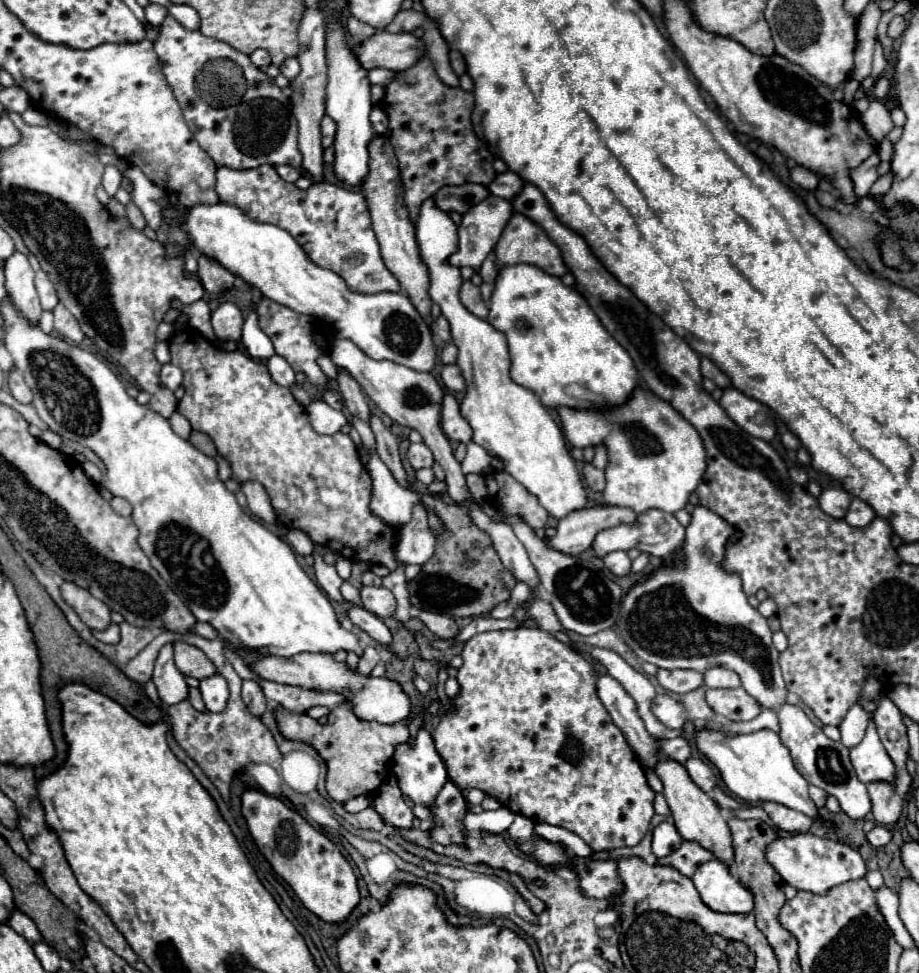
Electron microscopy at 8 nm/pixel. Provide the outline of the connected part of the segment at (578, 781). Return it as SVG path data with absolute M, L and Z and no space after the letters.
M519 627L519 629L511 629L511 631L487 631L487 633L479 633L475 637L471 637L465 647L463 647L463 667L457 673L457 679L461 683L461 693L457 699L453 699L453 707L455 713L445 713L441 723L437 725L433 739L435 739L435 747L437 753L441 755L449 779L459 787L459 789L481 789L483 793L495 797L503 807L511 809L513 813L525 815L535 823L549 823L549 825L557 825L563 827L575 835L579 835L593 851L613 851L619 847L635 847L645 831L649 829L649 821L655 815L653 811L653 797L655 793L651 791L651 787L647 785L645 773L639 765L639 761L635 759L633 749L627 745L623 733L611 723L611 717L607 715L607 709L603 707L603 703L599 703L599 697L595 695L595 669L591 667L589 661L585 661L575 649L571 649L569 645L557 641L553 635L535 629L535 627Z

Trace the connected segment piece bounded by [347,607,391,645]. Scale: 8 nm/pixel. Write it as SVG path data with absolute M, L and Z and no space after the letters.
M351 607L351 609L347 611L347 615L349 615L349 619L351 619L359 629L363 629L367 635L371 635L377 643L389 645L389 641L391 641L391 631L387 629L387 625L385 625L377 615L369 613L369 611L363 609L363 607Z

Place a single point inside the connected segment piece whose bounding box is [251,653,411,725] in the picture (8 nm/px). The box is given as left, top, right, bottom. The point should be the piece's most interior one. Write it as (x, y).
(379, 699)

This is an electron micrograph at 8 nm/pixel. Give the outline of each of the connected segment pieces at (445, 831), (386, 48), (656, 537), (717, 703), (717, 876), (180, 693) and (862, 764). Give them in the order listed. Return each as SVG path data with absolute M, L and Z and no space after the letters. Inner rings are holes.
M447 781L443 785L431 811L437 817L437 823L429 829L433 841L437 841L441 845L463 843L463 837L465 837L463 817L467 813L467 807L465 807L465 799L463 799L461 791L451 781Z
M377 31L355 49L355 55L365 69L383 67L391 71L405 71L425 55L425 43L413 33Z
M651 509L645 513L637 515L635 523L629 525L619 525L619 527L609 527L605 531L601 531L595 541L593 541L593 549L599 557L611 553L611 551L629 551L629 549L639 549L643 553L655 555L655 557L665 557L671 551L675 551L685 539L685 527L675 519L675 515L659 511L659 509Z
M743 687L737 689L709 689L707 691L707 703L711 709L729 719L729 721L751 721L761 713L759 703L743 691Z
M711 859L703 863L691 877L703 903L719 913L751 913L753 893L745 887L731 869L719 861Z
M173 643L163 645L155 663L153 683L157 685L159 697L165 705L177 705L187 699L187 683L173 661Z
M869 719L867 733L863 741L851 749L851 763L857 771L857 777L863 783L871 781L895 781L895 767L893 761L889 759L877 731L873 719Z

